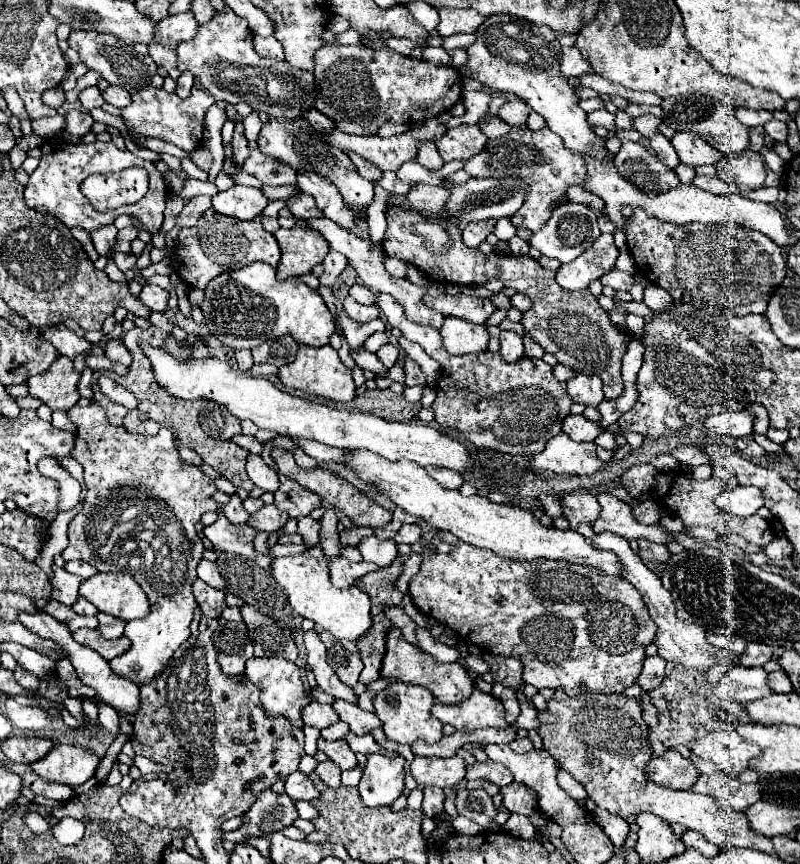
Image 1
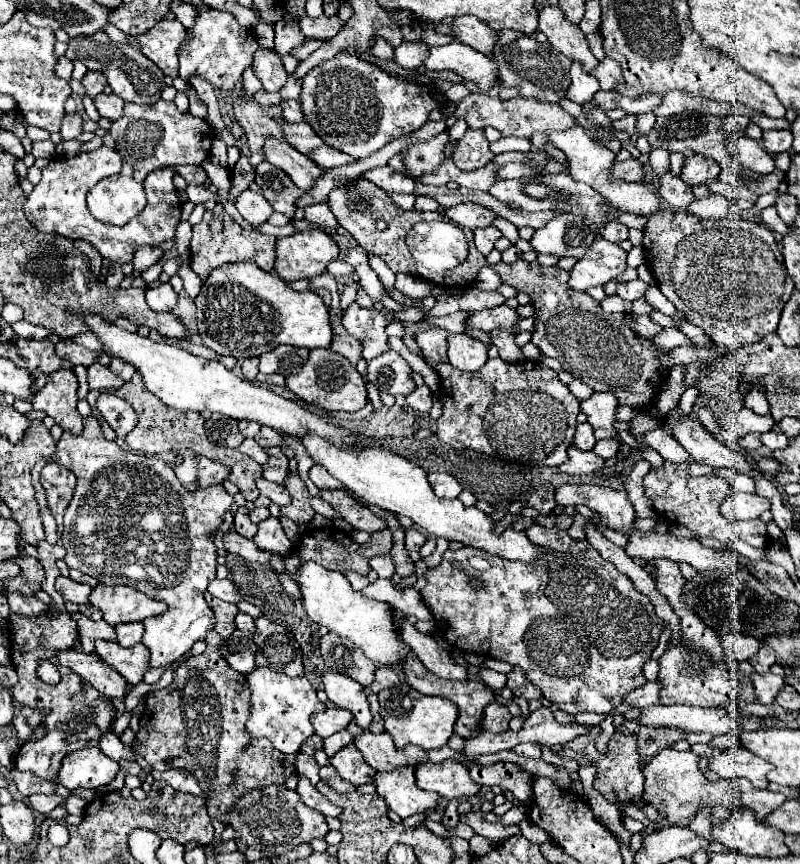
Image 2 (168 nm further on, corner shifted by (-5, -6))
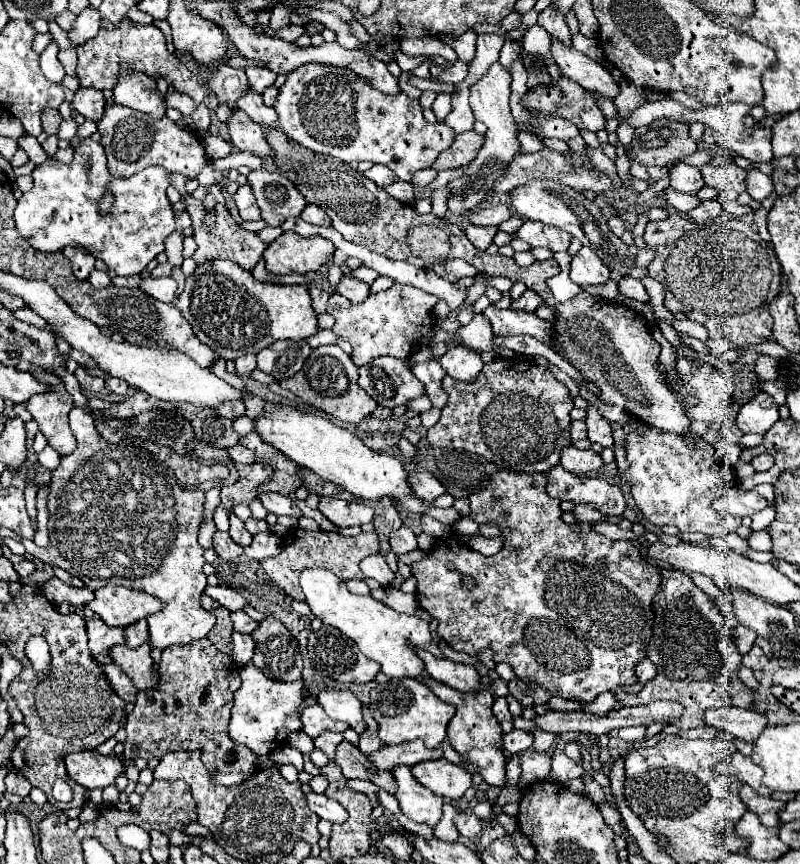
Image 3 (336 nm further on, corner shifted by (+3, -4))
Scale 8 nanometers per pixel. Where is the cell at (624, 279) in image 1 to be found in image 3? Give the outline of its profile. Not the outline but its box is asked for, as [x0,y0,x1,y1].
[618,278,650,302]

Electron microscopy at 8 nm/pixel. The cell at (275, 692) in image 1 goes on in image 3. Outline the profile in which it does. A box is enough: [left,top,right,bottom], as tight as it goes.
[228,664,304,756]

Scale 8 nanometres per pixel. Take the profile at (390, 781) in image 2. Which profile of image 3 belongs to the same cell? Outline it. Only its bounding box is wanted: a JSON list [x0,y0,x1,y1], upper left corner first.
[392,766,444,826]

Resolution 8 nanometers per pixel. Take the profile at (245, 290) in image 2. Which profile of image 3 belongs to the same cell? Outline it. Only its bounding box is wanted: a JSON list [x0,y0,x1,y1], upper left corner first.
[174,260,318,360]

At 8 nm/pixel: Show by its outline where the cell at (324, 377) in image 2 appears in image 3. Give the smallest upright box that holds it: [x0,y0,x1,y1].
[280,346,378,424]

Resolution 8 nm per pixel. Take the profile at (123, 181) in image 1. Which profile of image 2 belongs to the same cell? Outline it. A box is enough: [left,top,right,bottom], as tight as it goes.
[88,100,214,226]

